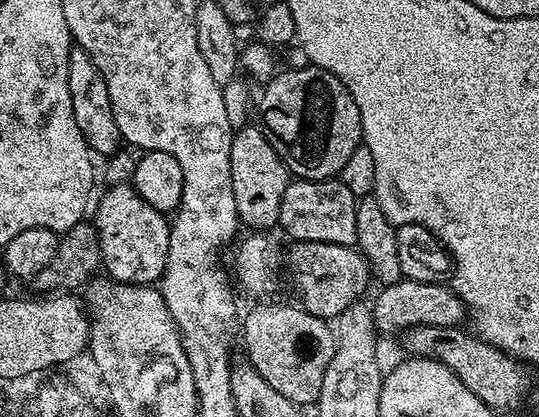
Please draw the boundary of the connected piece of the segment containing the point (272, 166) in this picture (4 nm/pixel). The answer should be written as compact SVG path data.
M245 126L235 129L230 146L230 174L234 186L234 202L240 215L241 225L252 230L272 230L280 222L280 203L286 186L290 183L290 173L282 158L268 141L268 133L263 127Z

